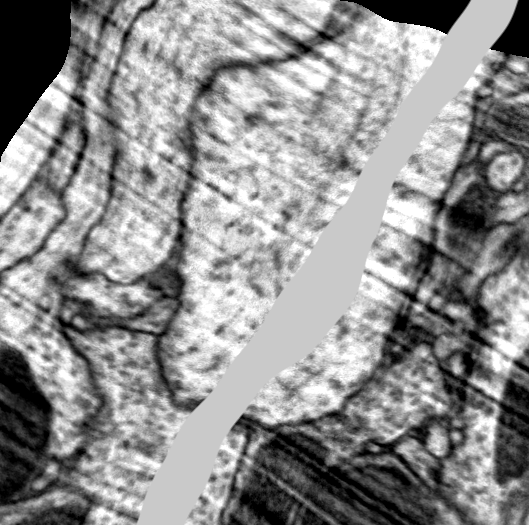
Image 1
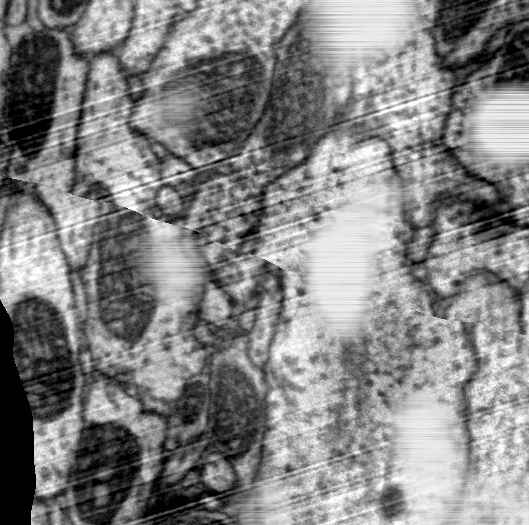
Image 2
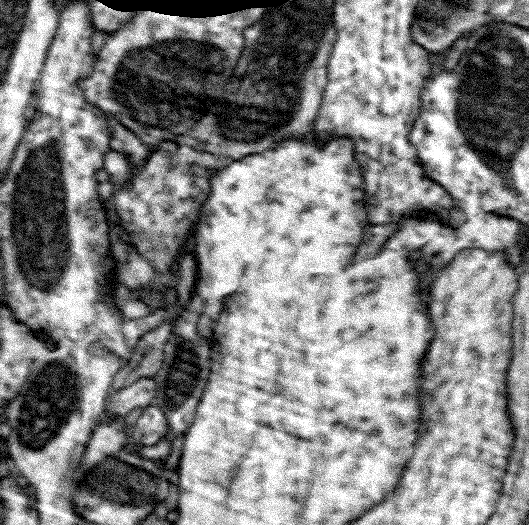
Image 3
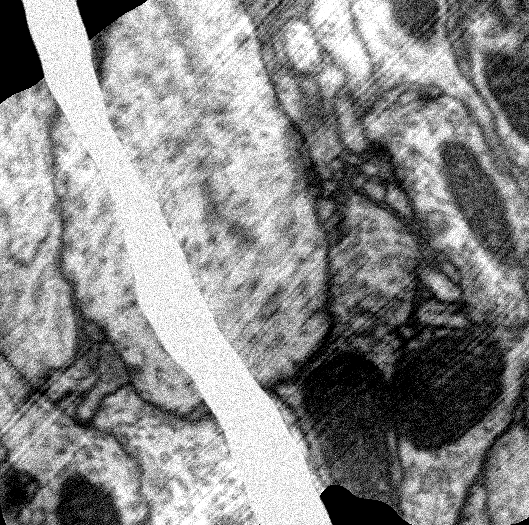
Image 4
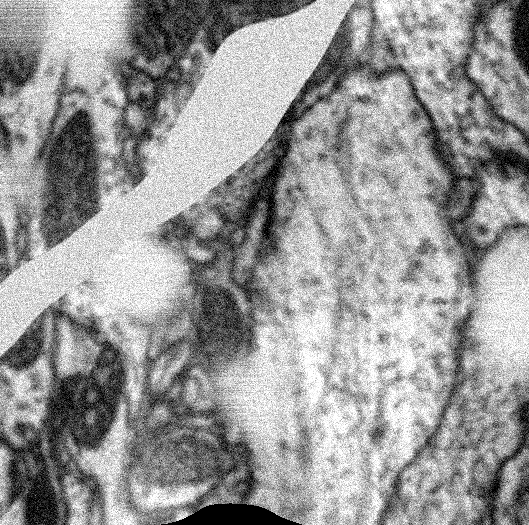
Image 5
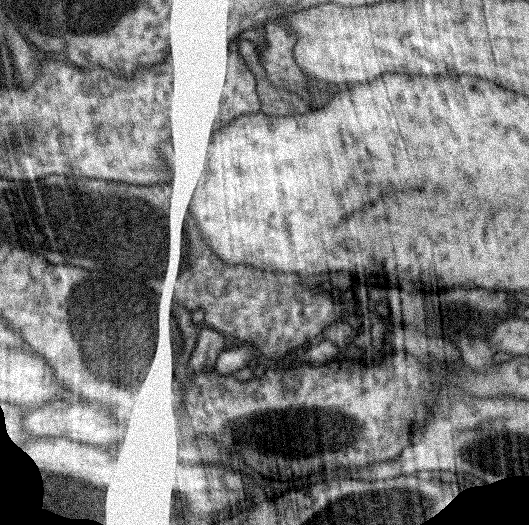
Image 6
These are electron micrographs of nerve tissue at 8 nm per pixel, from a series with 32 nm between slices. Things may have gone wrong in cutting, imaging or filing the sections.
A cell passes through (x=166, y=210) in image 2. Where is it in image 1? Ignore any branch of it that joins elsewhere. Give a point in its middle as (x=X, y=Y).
(x=435, y=440)

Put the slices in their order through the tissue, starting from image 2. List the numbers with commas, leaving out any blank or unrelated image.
2, 5, 3, 1, 6, 4

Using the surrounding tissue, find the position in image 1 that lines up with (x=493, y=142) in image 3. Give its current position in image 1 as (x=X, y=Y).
(x=11, y=379)

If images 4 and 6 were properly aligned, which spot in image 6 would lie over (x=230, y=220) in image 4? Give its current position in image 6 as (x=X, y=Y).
(x=377, y=203)

